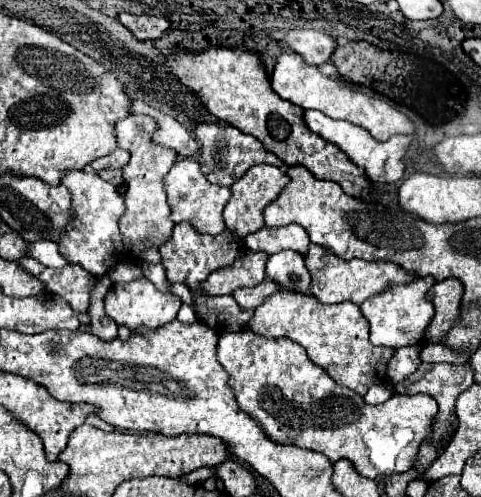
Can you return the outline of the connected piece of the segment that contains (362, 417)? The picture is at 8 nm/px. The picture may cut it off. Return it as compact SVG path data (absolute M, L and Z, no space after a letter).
M252 330L220 334L218 360L224 366L224 370L230 374L228 386L234 390L240 410L250 418L258 420L262 430L272 442L298 444L300 448L320 452L332 464L336 464L340 458L346 458L352 462L354 470L360 476L372 480L380 476L386 478L390 474L400 474L414 466L418 448L430 436L432 418L438 412L436 400L432 400L426 394L416 394L416 396L394 394L384 404L370 406L364 402L362 396L358 396L350 388L336 384L320 366L308 360L302 346L298 346L288 338L268 340L260 334L254 334Z

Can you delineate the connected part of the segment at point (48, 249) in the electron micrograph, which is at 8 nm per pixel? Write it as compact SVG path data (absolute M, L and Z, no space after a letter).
M30 242L30 246L26 248L26 256L38 260L46 268L60 268L68 264L54 242Z

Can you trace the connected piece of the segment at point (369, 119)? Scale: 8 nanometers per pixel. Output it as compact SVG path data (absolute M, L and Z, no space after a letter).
M282 52L278 56L274 72L272 72L272 88L280 98L284 98L300 108L314 108L314 110L324 112L326 116L358 124L364 130L368 130L372 134L372 138L376 138L376 140L388 140L394 134L414 134L414 124L402 112L392 108L386 100L352 90L348 86L348 82L344 82L340 78L330 78L330 76L320 74L320 70L316 66L306 64L300 58L300 54Z

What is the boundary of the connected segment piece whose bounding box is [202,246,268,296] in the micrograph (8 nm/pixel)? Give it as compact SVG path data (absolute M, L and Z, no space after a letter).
M242 246L232 266L214 270L208 276L208 280L202 282L204 290L212 296L218 296L218 294L232 294L238 288L258 286L266 278L264 274L266 260L268 260L268 254L252 252L246 246Z

